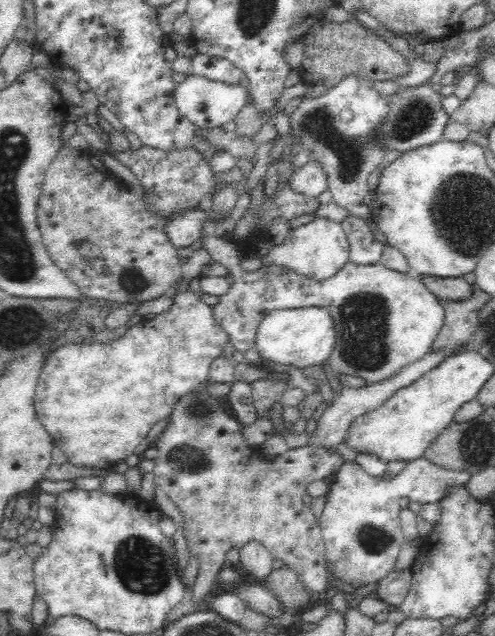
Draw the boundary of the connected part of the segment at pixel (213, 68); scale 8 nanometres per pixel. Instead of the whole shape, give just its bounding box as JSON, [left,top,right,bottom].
[189,53,242,84]

